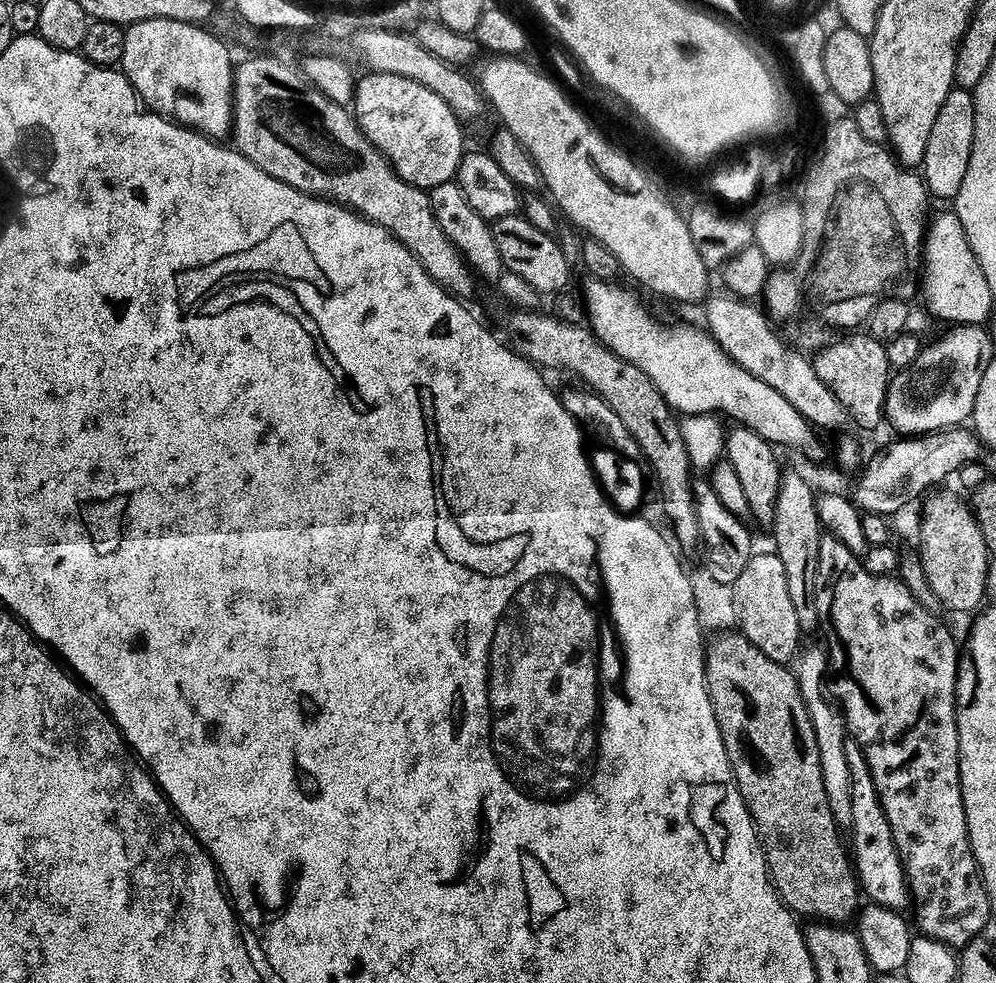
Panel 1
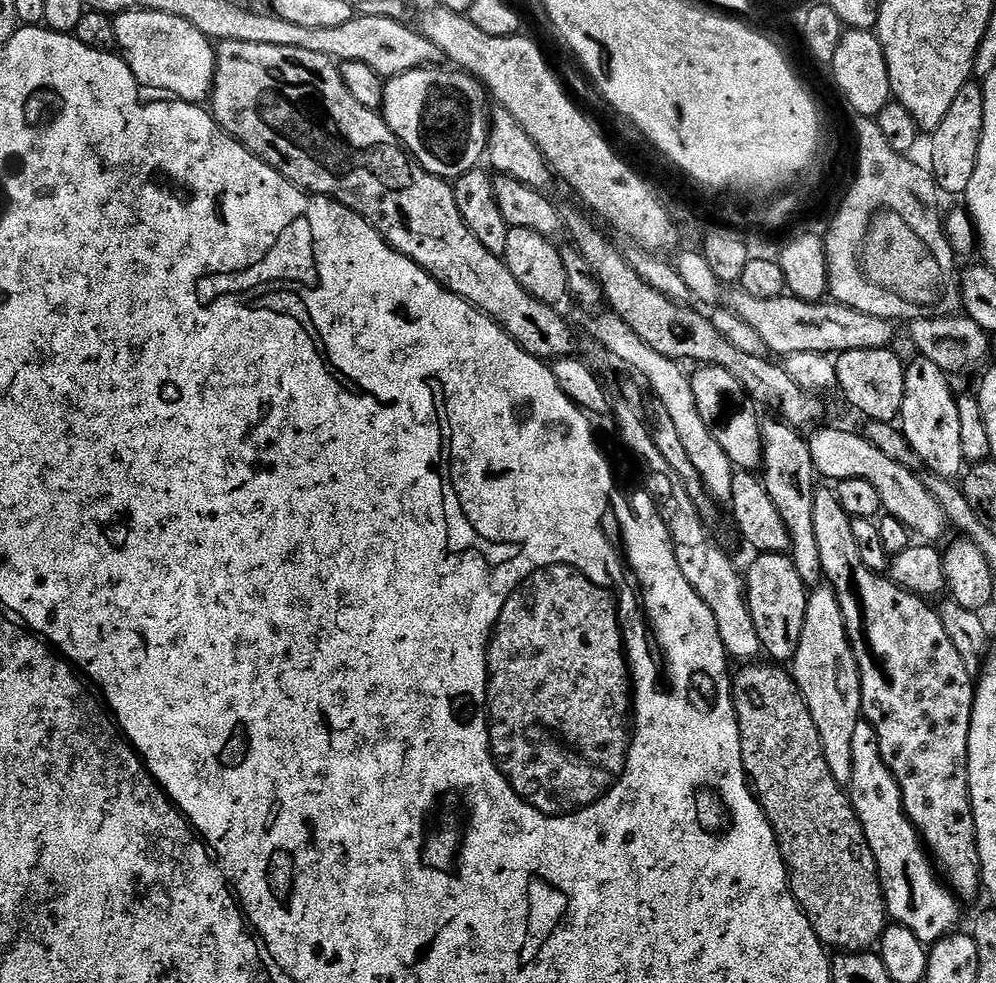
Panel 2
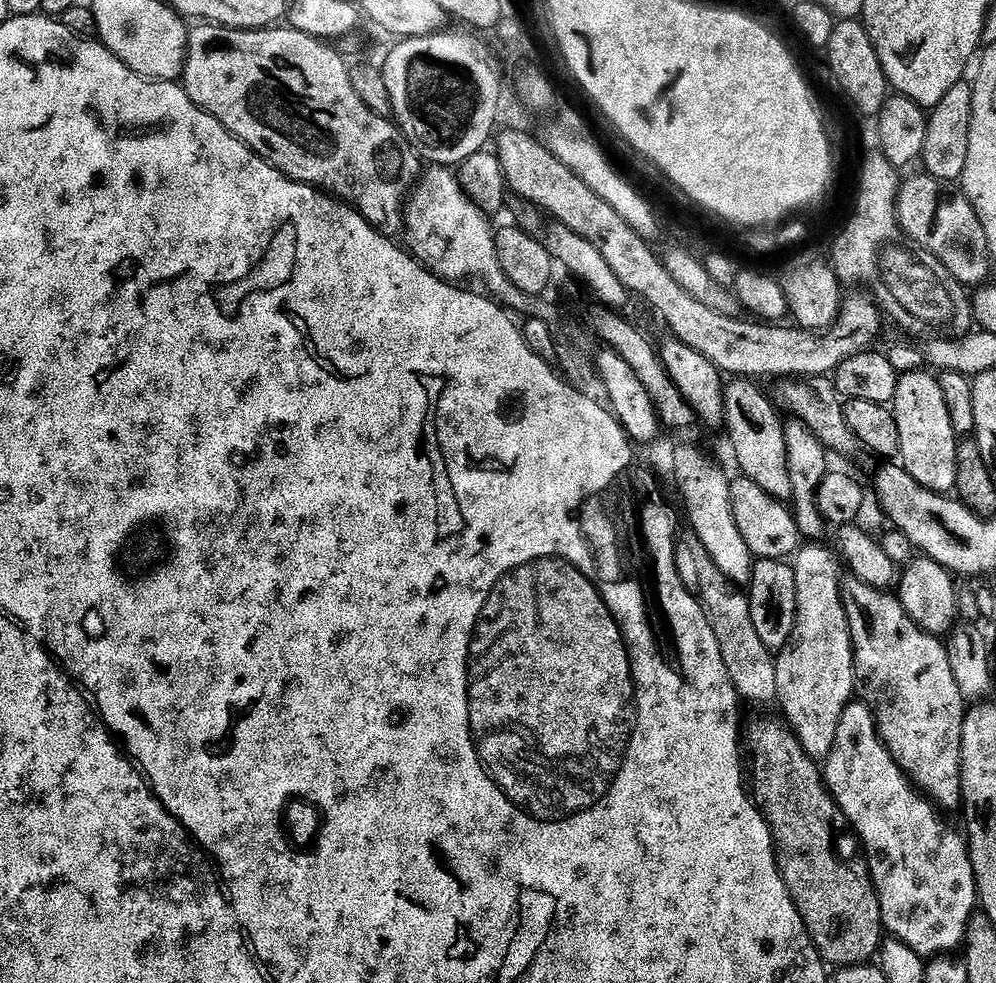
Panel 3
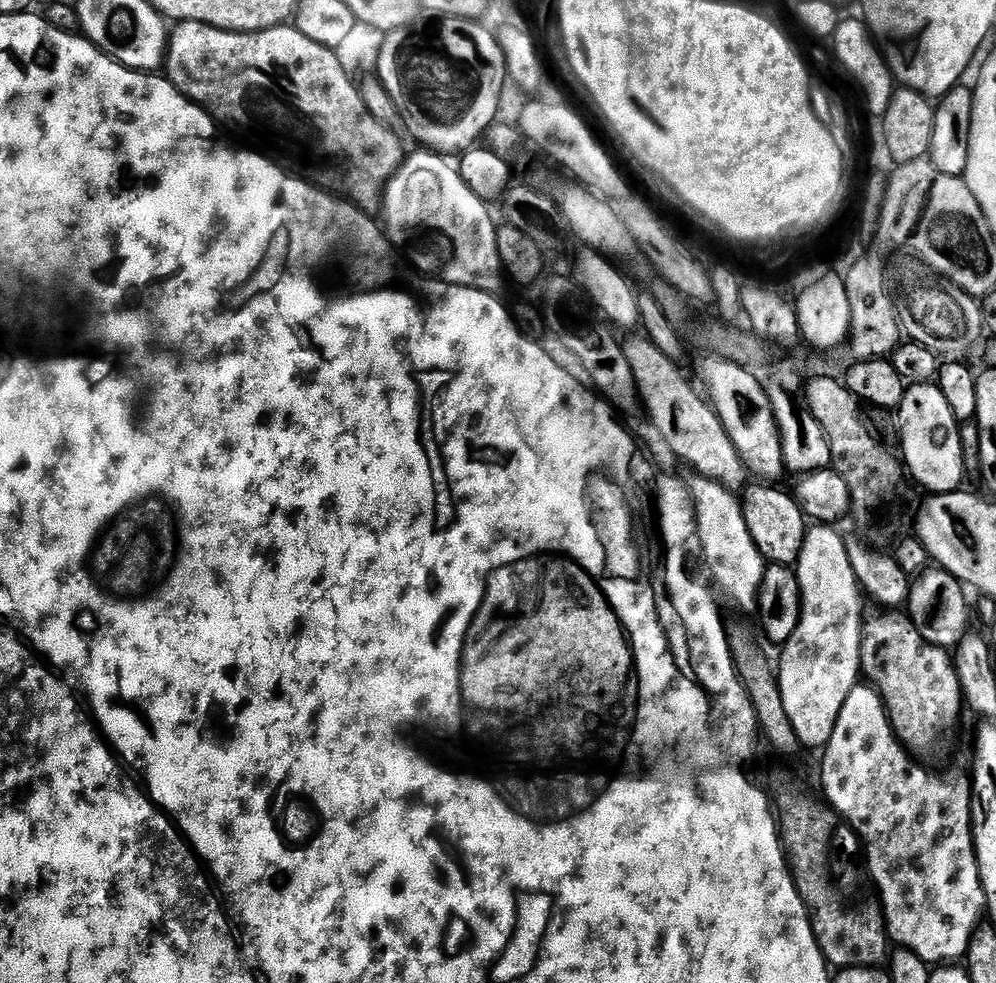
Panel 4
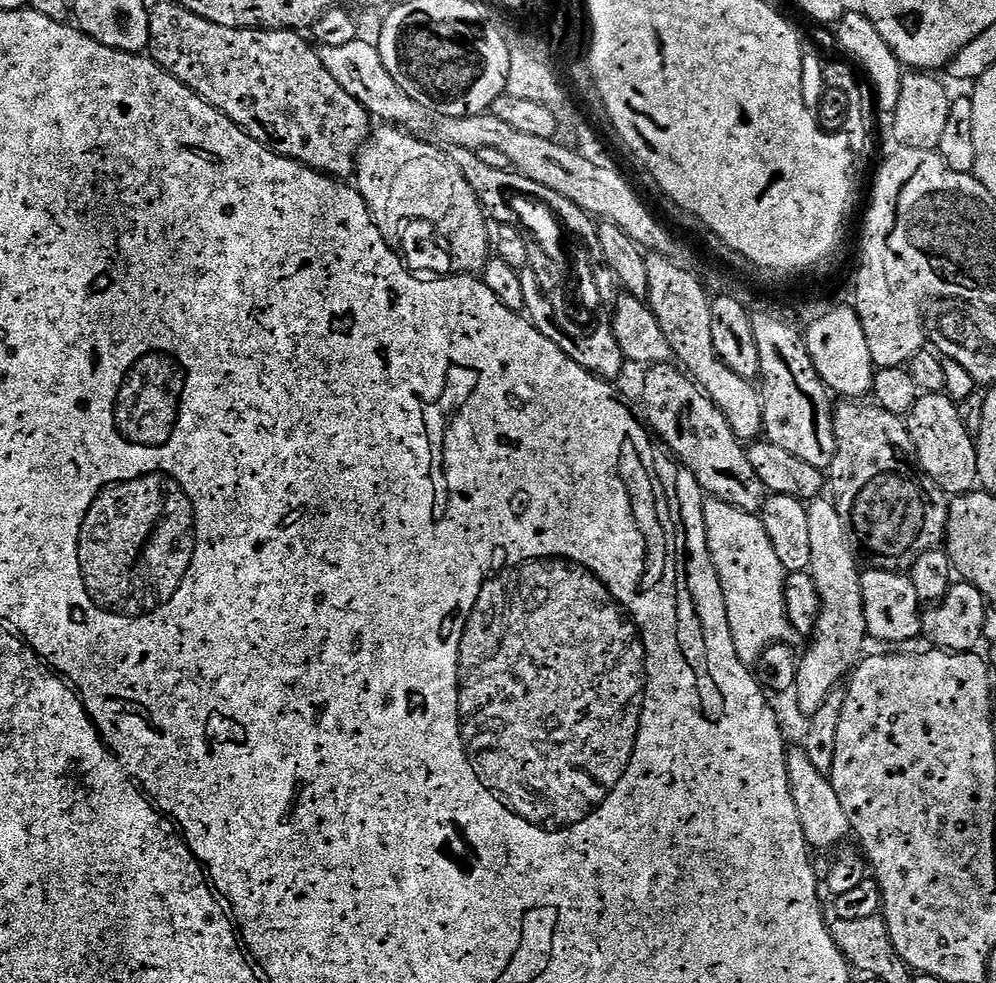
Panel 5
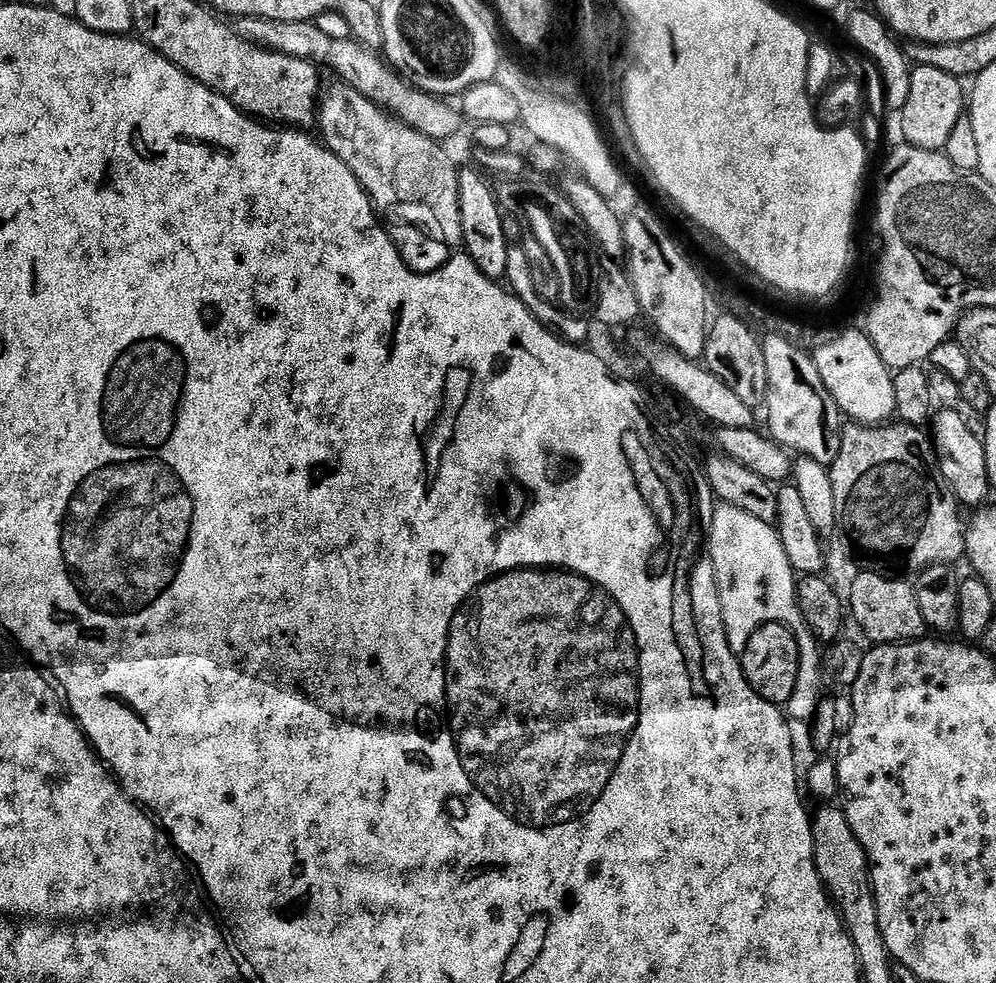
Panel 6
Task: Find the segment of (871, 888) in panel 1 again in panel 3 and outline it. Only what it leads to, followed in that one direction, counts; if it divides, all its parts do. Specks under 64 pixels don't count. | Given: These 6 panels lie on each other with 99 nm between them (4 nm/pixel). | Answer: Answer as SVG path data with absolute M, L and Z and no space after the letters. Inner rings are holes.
M853 702L844 712L836 735L836 749L827 757L822 768L824 782L840 805L843 819L847 823L849 820L856 827L856 832L868 851L868 864L872 867L870 879L880 896L885 929L923 958L939 957L941 954L951 953L951 948L956 948L959 944L961 947L965 943L968 923L972 921L972 914L978 908L972 853L967 839L940 821L941 813L904 775L880 738L873 709L867 703L864 704Z

